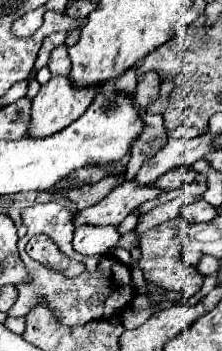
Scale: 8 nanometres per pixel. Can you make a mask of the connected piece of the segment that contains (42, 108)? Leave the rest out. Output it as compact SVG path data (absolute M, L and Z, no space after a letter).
M53 77L49 83L45 83L39 93L33 99L31 107L31 119L29 119L29 137L49 137L55 135L57 131L65 129L73 121L77 121L85 109L93 103L95 95L101 89L97 87L87 87L87 89L75 89L67 77Z

